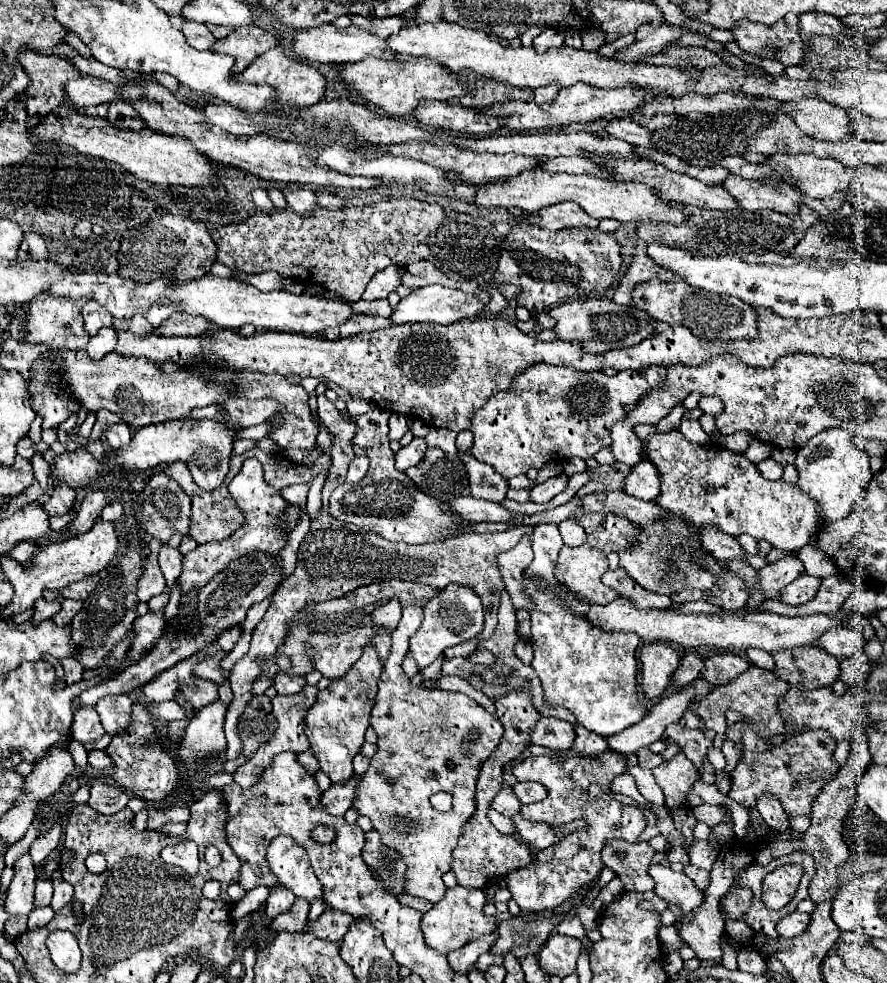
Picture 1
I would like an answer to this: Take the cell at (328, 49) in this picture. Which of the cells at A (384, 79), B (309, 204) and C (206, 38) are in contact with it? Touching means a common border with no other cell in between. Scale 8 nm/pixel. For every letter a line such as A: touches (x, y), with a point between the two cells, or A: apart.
A: touches (369, 56)
B: apart
C: apart

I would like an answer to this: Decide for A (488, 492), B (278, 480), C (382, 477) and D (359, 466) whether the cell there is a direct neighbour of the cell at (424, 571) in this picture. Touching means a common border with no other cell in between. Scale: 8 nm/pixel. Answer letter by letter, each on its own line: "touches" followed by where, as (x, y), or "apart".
A: apart
B: touches (330, 465)
C: touches (377, 532)
D: touches (348, 468)

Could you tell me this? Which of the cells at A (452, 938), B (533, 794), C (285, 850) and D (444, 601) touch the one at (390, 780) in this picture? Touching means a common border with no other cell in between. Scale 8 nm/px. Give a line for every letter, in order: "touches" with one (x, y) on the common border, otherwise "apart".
A: touches (442, 897)
B: apart
C: apart
D: touches (419, 626)

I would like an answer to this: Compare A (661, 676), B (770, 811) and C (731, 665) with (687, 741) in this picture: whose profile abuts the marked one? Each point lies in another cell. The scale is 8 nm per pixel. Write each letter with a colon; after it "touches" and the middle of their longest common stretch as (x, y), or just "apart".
A: apart
B: apart
C: apart

